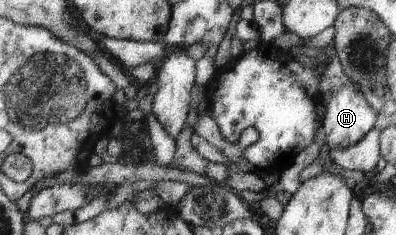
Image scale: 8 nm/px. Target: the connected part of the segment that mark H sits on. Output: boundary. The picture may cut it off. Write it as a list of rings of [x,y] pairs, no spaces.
[[[348,82],[333,91],[332,100],[325,105],[322,129],[324,130],[325,142],[331,150],[353,146],[375,129],[379,111],[373,110],[369,106],[369,102],[365,100],[365,96],[362,96],[356,89],[358,89],[357,85]]]

